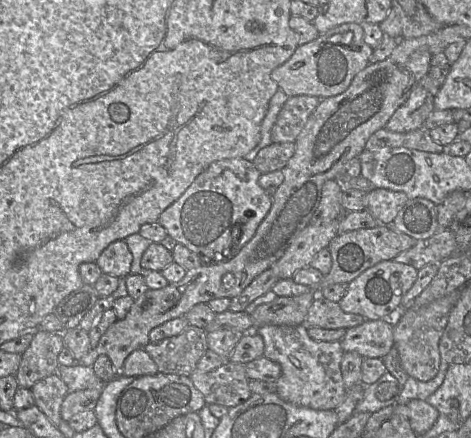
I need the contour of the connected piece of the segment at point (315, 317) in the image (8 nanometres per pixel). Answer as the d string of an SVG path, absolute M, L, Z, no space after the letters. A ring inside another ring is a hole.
M317 294L305 320L307 327L323 329L349 329L362 324L366 319L359 314L344 312L340 304Z

